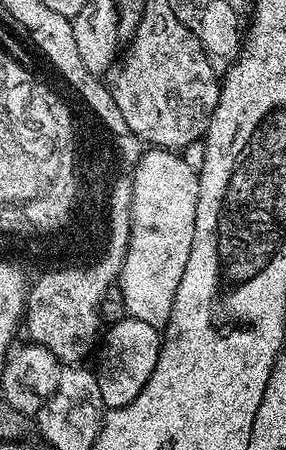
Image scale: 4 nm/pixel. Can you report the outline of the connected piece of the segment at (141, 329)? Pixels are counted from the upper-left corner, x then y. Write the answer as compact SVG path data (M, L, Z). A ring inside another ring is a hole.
M131 317L119 319L107 330L105 335L103 332L102 342L98 347L100 360L94 366L94 374L100 390L99 402L111 409L134 401L134 397L142 393L146 381L150 381L150 373L154 373L154 365L158 365L162 335L154 325L146 325L146 321Z

